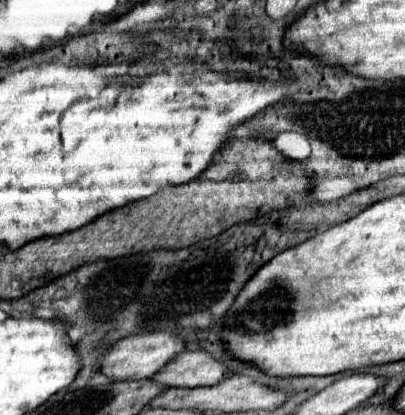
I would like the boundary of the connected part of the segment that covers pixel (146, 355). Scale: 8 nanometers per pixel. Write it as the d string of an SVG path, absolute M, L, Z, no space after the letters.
M166 331L140 333L140 335L124 337L118 343L114 343L112 349L100 359L100 367L102 367L102 373L114 381L146 379L146 377L154 377L154 373L166 367L182 351L186 351L186 343L180 337L174 337L174 333L166 333Z

